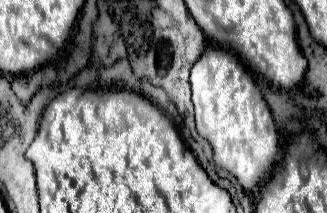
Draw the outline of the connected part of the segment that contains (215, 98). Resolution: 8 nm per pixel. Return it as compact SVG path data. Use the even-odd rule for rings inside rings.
M208 48L192 66L190 84L196 130L210 142L216 166L234 174L244 192L254 190L268 176L278 154L278 132L274 118L254 78L232 52Z

